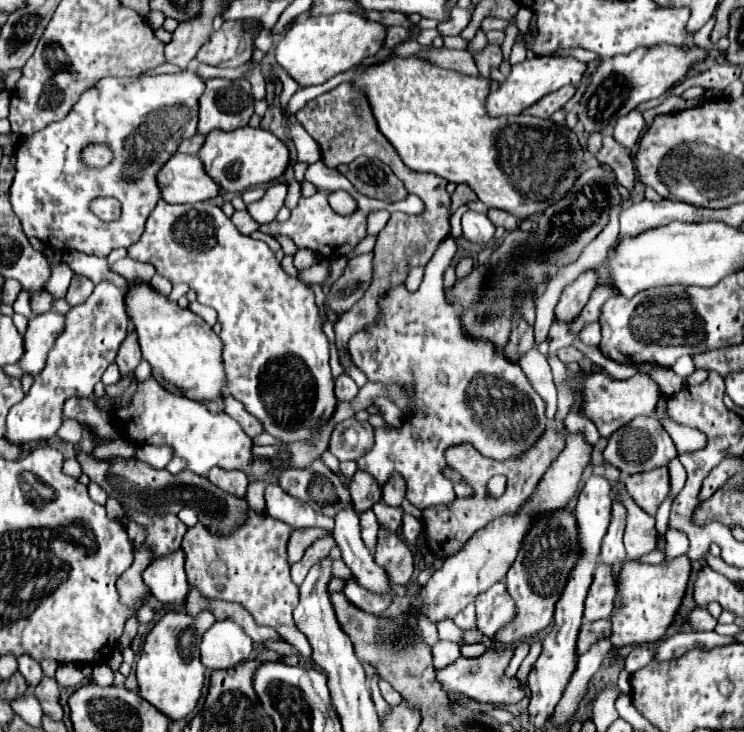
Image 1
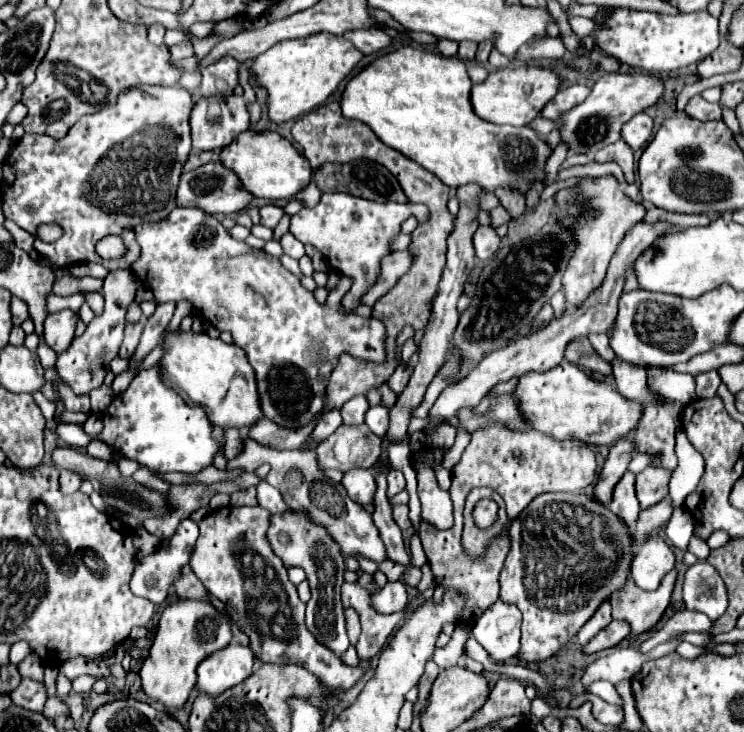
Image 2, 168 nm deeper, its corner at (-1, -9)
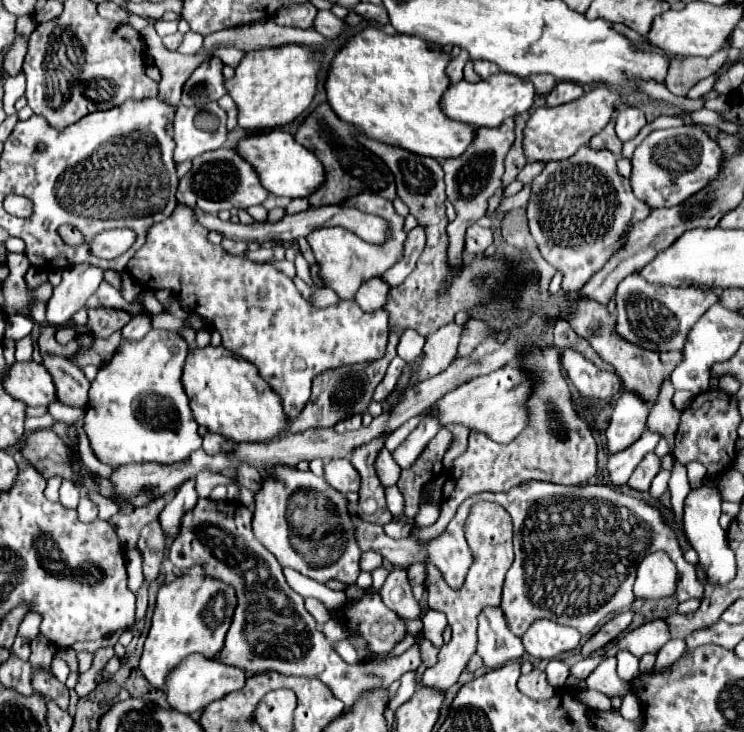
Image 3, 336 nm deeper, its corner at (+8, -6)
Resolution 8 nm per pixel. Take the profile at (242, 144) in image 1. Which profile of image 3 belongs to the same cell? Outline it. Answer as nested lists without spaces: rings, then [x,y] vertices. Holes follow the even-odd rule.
[[[271,130],[271,132],[263,132],[263,134],[255,134],[255,136],[247,136],[239,142],[237,146],[239,154],[249,160],[257,174],[259,180],[263,184],[263,188],[267,188],[267,192],[275,194],[275,196],[285,196],[285,198],[307,198],[311,192],[315,192],[315,188],[319,188],[319,184],[323,184],[325,180],[325,172],[323,172],[323,164],[319,164],[319,158],[303,148],[293,134],[283,132],[283,130]]]

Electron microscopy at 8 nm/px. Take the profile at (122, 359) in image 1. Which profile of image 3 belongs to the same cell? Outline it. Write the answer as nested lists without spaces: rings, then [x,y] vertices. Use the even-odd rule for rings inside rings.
[[[91,308],[89,310],[89,330],[95,338],[109,338],[113,332],[121,330],[131,320],[131,314],[115,308]]]

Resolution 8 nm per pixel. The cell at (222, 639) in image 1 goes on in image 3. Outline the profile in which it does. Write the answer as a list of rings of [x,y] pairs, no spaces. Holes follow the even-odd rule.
[[[191,654],[187,656],[187,660],[183,660],[183,664],[179,664],[179,668],[171,670],[171,676],[167,676],[165,694],[173,710],[183,712],[183,714],[195,714],[195,712],[201,712],[213,700],[219,700],[227,696],[229,692],[243,688],[243,684],[245,684],[243,670],[235,666],[225,666],[217,660],[207,660],[205,656],[199,656],[199,654]]]

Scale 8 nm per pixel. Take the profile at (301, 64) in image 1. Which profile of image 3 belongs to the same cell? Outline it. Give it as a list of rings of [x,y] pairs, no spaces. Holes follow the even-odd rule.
[[[283,44],[277,48],[247,52],[235,68],[235,76],[225,80],[225,90],[237,104],[237,126],[249,132],[273,130],[293,122],[309,108],[315,88],[321,54],[301,44]]]

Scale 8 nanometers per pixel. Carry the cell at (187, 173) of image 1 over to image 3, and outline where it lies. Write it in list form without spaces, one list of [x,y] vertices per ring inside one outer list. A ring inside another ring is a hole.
[[[219,148],[215,152],[205,152],[203,156],[197,156],[193,160],[193,168],[187,172],[177,188],[177,200],[181,204],[187,204],[189,208],[207,214],[263,204],[267,196],[267,190],[259,184],[259,178],[255,176],[255,168],[251,168],[251,164],[247,164],[243,156],[235,152],[235,148]]]

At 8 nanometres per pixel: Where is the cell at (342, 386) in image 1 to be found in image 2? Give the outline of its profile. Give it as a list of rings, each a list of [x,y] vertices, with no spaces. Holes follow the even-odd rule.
[[[356,395],[356,399],[350,399],[348,403],[344,403],[342,407],[342,417],[346,425],[360,425],[364,423],[364,415],[368,411],[368,401],[364,395]]]

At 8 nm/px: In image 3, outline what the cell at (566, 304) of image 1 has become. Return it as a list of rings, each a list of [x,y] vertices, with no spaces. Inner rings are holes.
[[[579,148],[571,158],[547,162],[531,184],[527,220],[541,256],[563,272],[563,290],[579,292],[605,262],[625,246],[627,228],[649,216],[651,208],[635,198],[631,184],[617,172],[617,158],[607,150]]]

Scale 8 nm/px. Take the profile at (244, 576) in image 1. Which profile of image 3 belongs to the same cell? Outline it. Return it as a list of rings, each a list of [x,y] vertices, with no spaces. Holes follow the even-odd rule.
[[[199,498],[199,502],[197,502],[197,506],[189,512],[189,514],[185,514],[185,518],[183,518],[183,522],[181,522],[181,526],[179,526],[179,534],[173,538],[173,542],[171,542],[171,546],[169,546],[169,552],[167,552],[167,558],[169,558],[169,562],[177,568],[177,570],[181,570],[181,572],[185,572],[187,568],[191,568],[193,564],[203,564],[205,566],[205,572],[209,574],[209,576],[213,576],[213,578],[219,578],[219,580],[223,580],[223,582],[227,582],[227,584],[231,584],[233,588],[235,588],[235,592],[237,592],[237,600],[239,600],[239,604],[237,604],[237,610],[235,610],[235,616],[237,616],[237,624],[241,626],[239,628],[239,634],[237,634],[237,638],[225,638],[225,646],[221,648],[221,652],[219,652],[219,656],[215,656],[221,664],[227,664],[227,666],[235,666],[235,668],[241,668],[247,676],[253,676],[253,674],[257,674],[257,672],[269,672],[269,670],[275,670],[275,672],[279,672],[279,674],[289,674],[289,676],[309,676],[309,678],[319,678],[321,682],[325,682],[329,688],[331,688],[331,692],[339,698],[339,700],[343,700],[343,704],[345,704],[345,708],[347,708],[347,712],[363,698],[363,694],[365,692],[369,692],[369,690],[377,690],[377,688],[389,688],[395,680],[399,680],[405,672],[409,672],[409,670],[417,670],[419,666],[421,666],[421,658],[419,658],[419,644],[413,644],[409,650],[405,650],[401,656],[387,656],[387,660],[383,662],[383,664],[373,664],[373,662],[359,662],[359,664],[347,664],[347,662],[343,662],[341,660],[341,656],[335,652],[335,648],[331,646],[331,642],[325,638],[325,634],[321,632],[321,630],[317,630],[317,624],[315,624],[315,620],[313,620],[313,616],[305,610],[305,604],[303,604],[303,598],[285,582],[285,576],[283,576],[283,572],[281,572],[281,566],[279,566],[279,562],[275,560],[275,556],[267,550],[267,548],[263,548],[261,544],[259,544],[259,540],[255,540],[255,536],[253,536],[253,530],[251,530],[251,520],[253,520],[253,512],[251,512],[251,508],[247,508],[247,506],[243,506],[243,504],[239,504],[239,502],[229,502],[229,500],[225,500],[225,502],[221,502],[221,510],[219,510],[219,502],[215,502],[215,500],[211,500],[211,498]],[[253,614],[255,614],[255,638],[249,638],[249,634],[243,634],[243,624],[249,624],[251,620],[253,620]]]

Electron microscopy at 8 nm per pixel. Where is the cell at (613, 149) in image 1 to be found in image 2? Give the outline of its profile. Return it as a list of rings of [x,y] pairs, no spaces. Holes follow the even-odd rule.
[[[622,139],[598,151],[596,161],[616,161],[624,171],[626,183],[634,183],[634,153]]]

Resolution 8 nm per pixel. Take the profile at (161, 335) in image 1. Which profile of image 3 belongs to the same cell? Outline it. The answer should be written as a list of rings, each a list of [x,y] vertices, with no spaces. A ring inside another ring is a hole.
[[[193,348],[183,370],[183,386],[191,400],[191,410],[197,420],[197,424],[207,426],[211,432],[217,432],[221,436],[227,436],[227,440],[233,442],[269,442],[279,438],[287,428],[287,416],[283,412],[283,404],[279,400],[279,394],[269,388],[269,384],[259,376],[259,370],[243,360],[241,356],[227,352],[225,348]]]

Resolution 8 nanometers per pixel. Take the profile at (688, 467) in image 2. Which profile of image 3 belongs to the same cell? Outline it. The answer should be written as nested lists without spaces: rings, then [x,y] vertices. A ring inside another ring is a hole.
[[[691,462],[691,464],[687,464],[687,472],[689,472],[691,488],[699,486],[699,484],[701,484],[701,478],[707,474],[707,470],[703,468],[703,464],[699,464],[699,462]]]

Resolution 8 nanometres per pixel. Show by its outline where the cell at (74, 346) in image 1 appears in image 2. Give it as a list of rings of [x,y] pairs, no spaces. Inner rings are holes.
[[[118,269],[118,271],[110,271],[108,277],[104,279],[104,287],[102,287],[102,295],[106,299],[104,305],[104,313],[94,317],[86,331],[76,337],[70,347],[58,357],[56,361],[56,371],[58,377],[64,379],[64,383],[68,383],[68,387],[72,387],[72,391],[76,391],[76,395],[88,395],[90,391],[98,389],[106,377],[106,373],[110,371],[110,361],[118,355],[118,349],[122,345],[124,339],[124,327],[126,327],[126,309],[128,305],[134,301],[134,293],[140,287],[140,281],[136,279],[136,275],[130,269]]]

